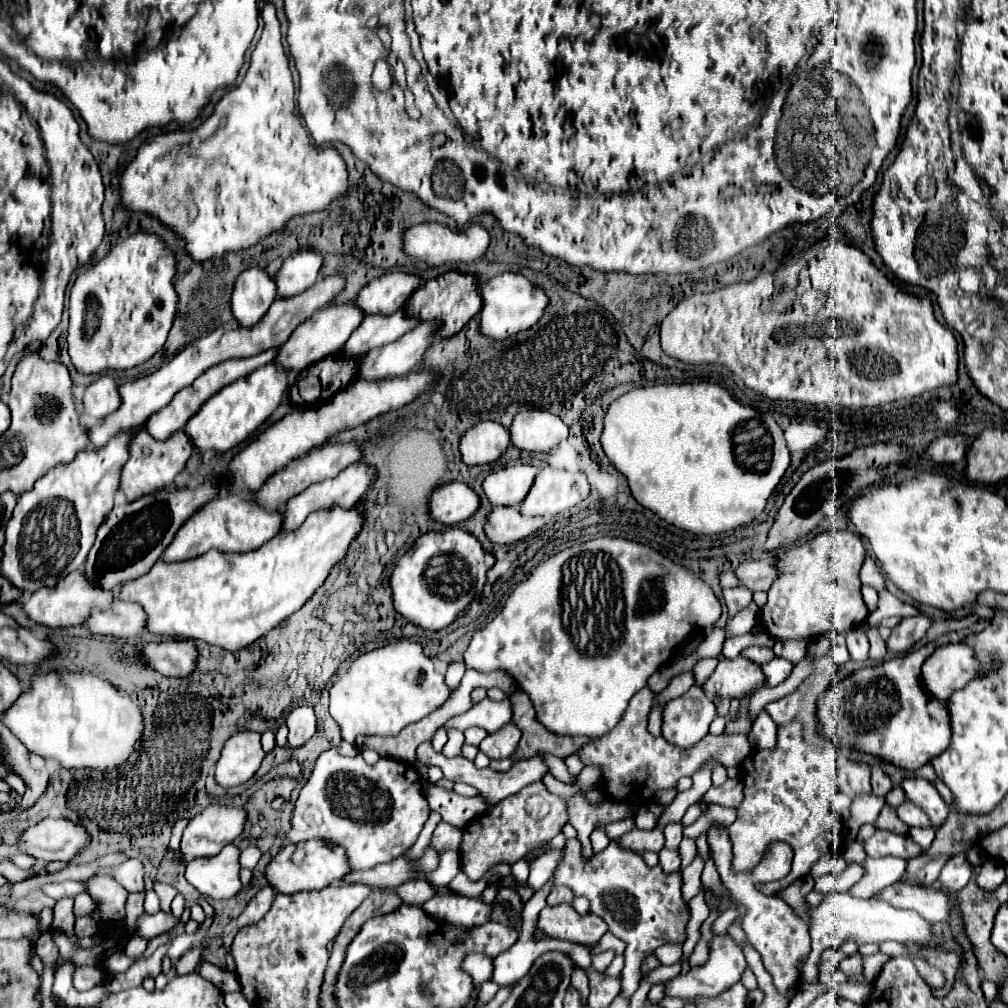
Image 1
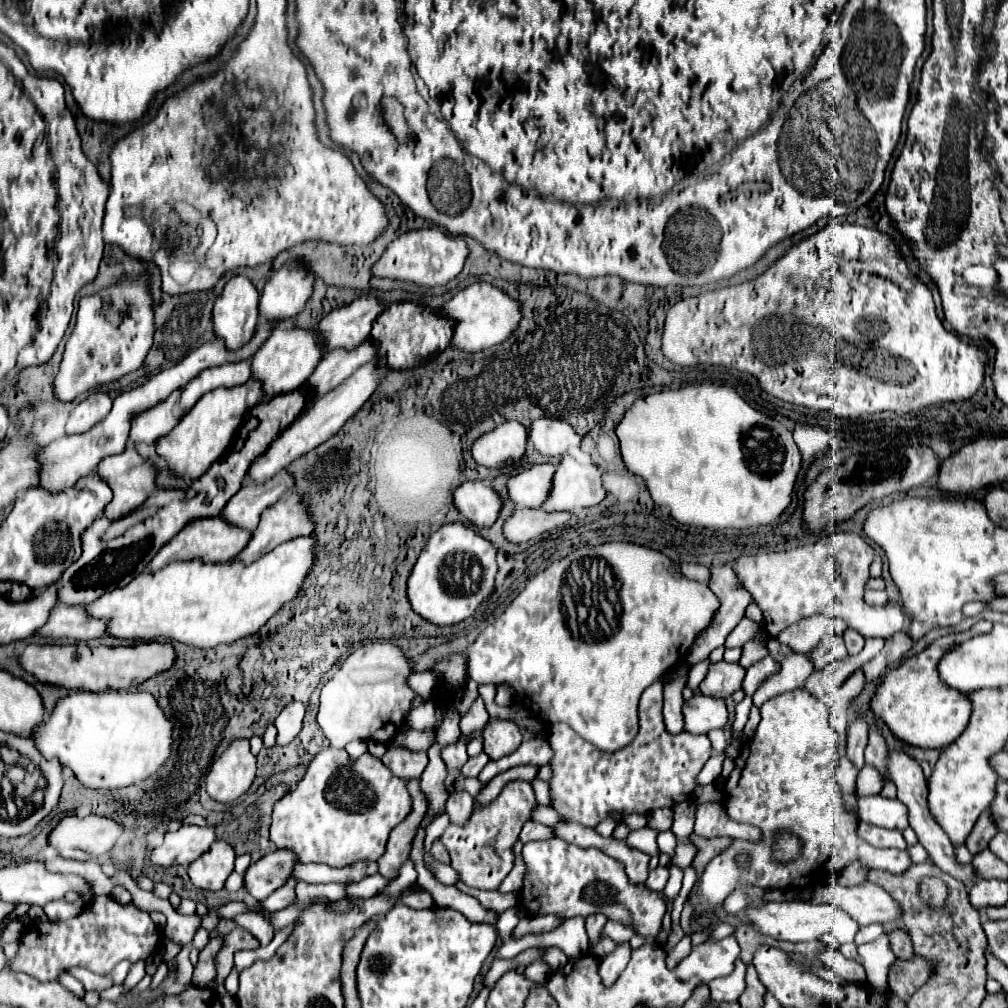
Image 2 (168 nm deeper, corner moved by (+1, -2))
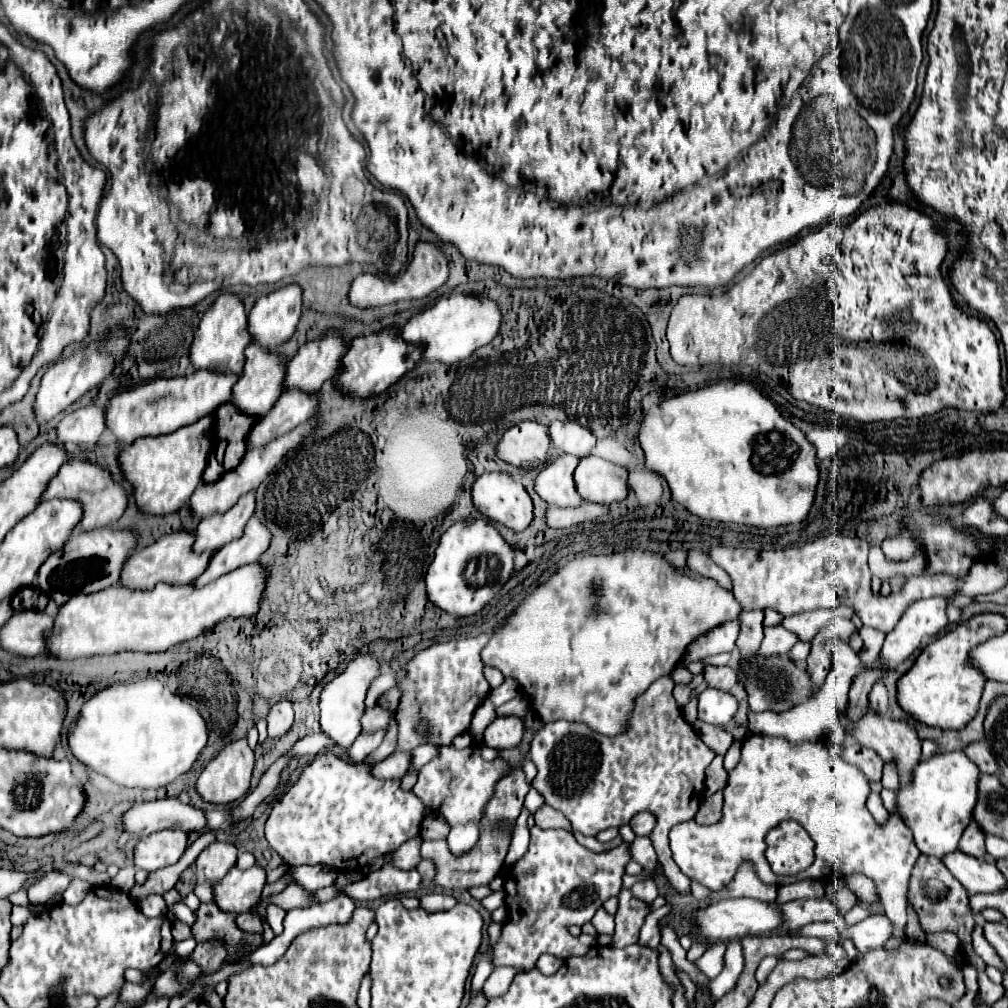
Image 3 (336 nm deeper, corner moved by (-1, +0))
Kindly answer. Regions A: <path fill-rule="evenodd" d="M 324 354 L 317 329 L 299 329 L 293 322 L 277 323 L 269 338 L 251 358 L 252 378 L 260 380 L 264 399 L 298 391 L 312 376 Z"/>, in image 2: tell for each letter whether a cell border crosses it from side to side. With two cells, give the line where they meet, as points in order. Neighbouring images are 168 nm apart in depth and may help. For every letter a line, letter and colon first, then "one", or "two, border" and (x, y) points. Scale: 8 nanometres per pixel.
A: one

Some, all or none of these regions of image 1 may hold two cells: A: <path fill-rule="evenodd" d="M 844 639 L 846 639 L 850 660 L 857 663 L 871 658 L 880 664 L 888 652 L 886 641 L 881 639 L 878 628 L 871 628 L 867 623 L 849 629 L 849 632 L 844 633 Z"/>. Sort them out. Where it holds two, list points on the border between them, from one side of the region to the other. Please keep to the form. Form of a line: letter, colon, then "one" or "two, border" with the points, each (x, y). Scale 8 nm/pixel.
A: two, border (861, 626), (869, 643), (868, 657)

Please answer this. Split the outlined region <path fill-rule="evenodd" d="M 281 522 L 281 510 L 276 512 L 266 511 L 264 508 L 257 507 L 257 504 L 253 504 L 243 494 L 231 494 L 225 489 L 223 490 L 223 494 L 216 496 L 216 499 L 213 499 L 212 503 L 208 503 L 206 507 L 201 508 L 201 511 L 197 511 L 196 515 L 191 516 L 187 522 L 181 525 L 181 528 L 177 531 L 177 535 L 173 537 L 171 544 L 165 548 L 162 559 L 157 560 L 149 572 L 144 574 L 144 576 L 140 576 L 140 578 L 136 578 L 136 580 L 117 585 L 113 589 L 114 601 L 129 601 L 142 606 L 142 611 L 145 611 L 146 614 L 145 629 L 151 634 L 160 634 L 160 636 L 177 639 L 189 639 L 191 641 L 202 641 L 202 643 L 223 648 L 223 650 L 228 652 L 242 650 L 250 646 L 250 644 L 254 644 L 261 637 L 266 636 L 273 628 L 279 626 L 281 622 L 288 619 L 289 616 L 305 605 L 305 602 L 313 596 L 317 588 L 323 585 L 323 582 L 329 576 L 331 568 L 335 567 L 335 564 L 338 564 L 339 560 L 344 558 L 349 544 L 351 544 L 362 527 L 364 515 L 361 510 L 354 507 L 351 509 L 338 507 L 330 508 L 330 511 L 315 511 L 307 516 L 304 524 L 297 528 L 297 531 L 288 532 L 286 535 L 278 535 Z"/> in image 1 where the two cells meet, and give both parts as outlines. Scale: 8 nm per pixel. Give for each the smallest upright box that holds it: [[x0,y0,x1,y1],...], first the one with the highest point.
[[162,489,281,561],[113,507,363,652]]

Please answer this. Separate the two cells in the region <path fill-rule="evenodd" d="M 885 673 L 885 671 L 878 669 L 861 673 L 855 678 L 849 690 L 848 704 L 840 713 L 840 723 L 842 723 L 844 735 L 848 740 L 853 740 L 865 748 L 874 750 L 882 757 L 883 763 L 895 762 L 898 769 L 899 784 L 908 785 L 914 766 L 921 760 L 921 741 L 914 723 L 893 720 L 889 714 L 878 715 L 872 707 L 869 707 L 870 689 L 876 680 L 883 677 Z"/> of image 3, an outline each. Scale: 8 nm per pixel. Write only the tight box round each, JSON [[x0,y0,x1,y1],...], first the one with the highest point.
[[849,670,885,719],[840,704,921,785]]

